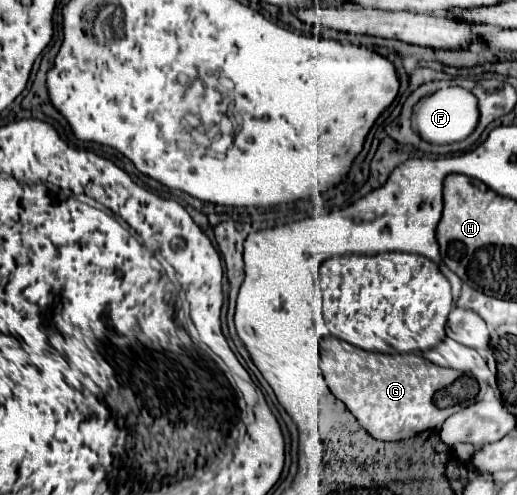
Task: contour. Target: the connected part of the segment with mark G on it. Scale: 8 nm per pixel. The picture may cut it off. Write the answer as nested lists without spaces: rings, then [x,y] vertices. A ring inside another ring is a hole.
[[[335,336],[321,338],[319,358],[331,394],[341,400],[357,418],[359,426],[377,440],[403,440],[423,430],[439,428],[441,410],[435,406],[433,396],[445,388],[445,372],[447,386],[461,376],[457,370],[431,364],[421,354],[367,352]]]

